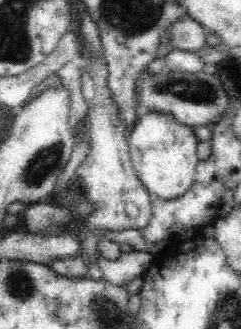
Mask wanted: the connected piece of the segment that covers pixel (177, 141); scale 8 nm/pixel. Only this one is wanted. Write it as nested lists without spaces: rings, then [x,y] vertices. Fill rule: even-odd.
[[[140,112],[130,129],[128,146],[131,164],[147,192],[168,201],[189,190],[199,162],[196,152],[198,141],[191,127],[175,121],[171,114]]]

